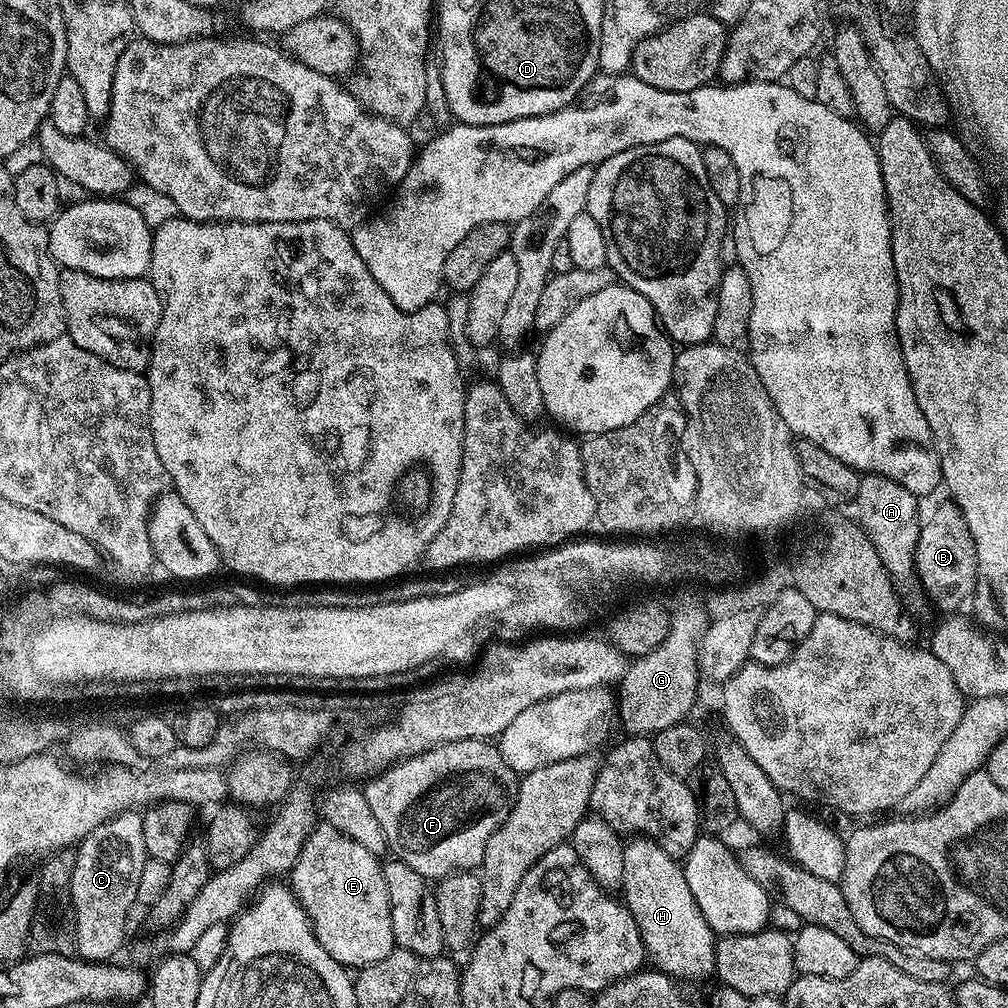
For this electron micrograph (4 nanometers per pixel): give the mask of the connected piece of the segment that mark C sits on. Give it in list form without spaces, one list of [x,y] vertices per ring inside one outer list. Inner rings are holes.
[[[129,810],[110,818],[81,840],[75,875],[76,904],[79,908],[79,931],[75,955],[89,962],[108,962],[120,952],[128,932],[128,915],[136,904],[142,866],[149,856],[143,837],[143,815]]]

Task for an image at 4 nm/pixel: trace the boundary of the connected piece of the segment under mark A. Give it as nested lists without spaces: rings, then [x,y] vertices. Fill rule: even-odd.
[[[865,473],[859,482],[854,509],[858,512],[858,523],[871,538],[871,544],[878,550],[882,564],[889,575],[899,580],[911,577],[915,571],[915,547],[920,537],[921,517],[918,518],[919,499],[900,483],[884,475]]]

